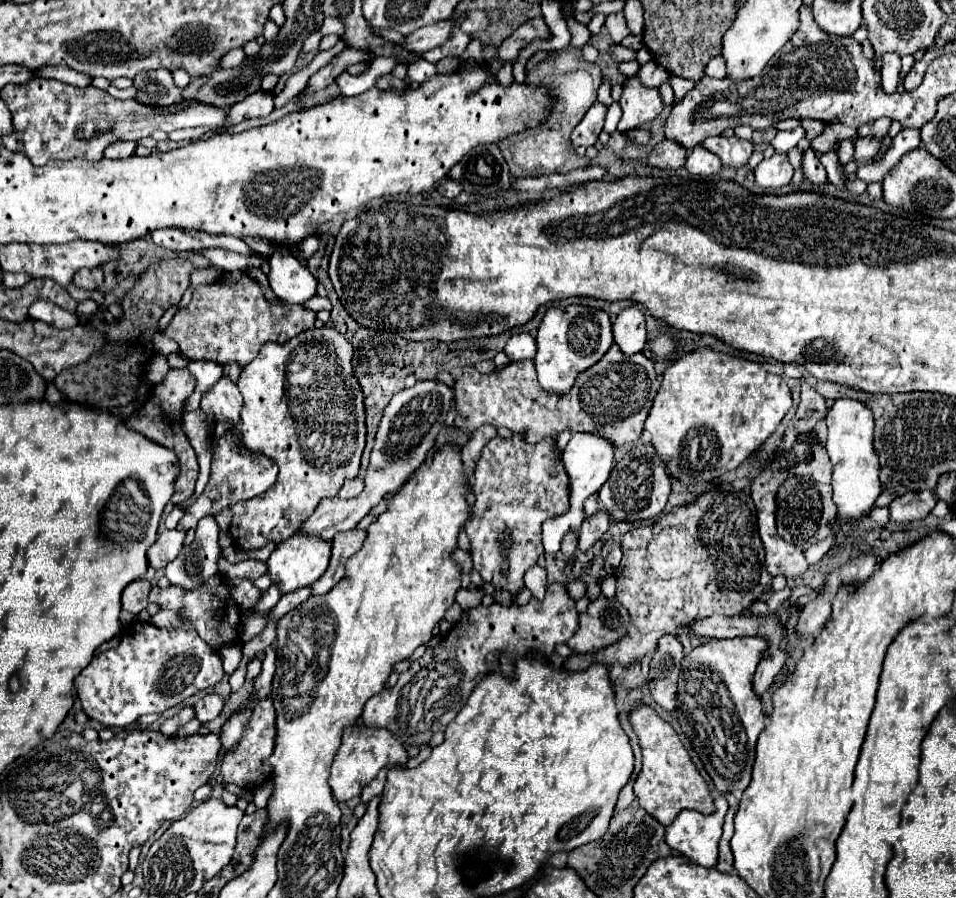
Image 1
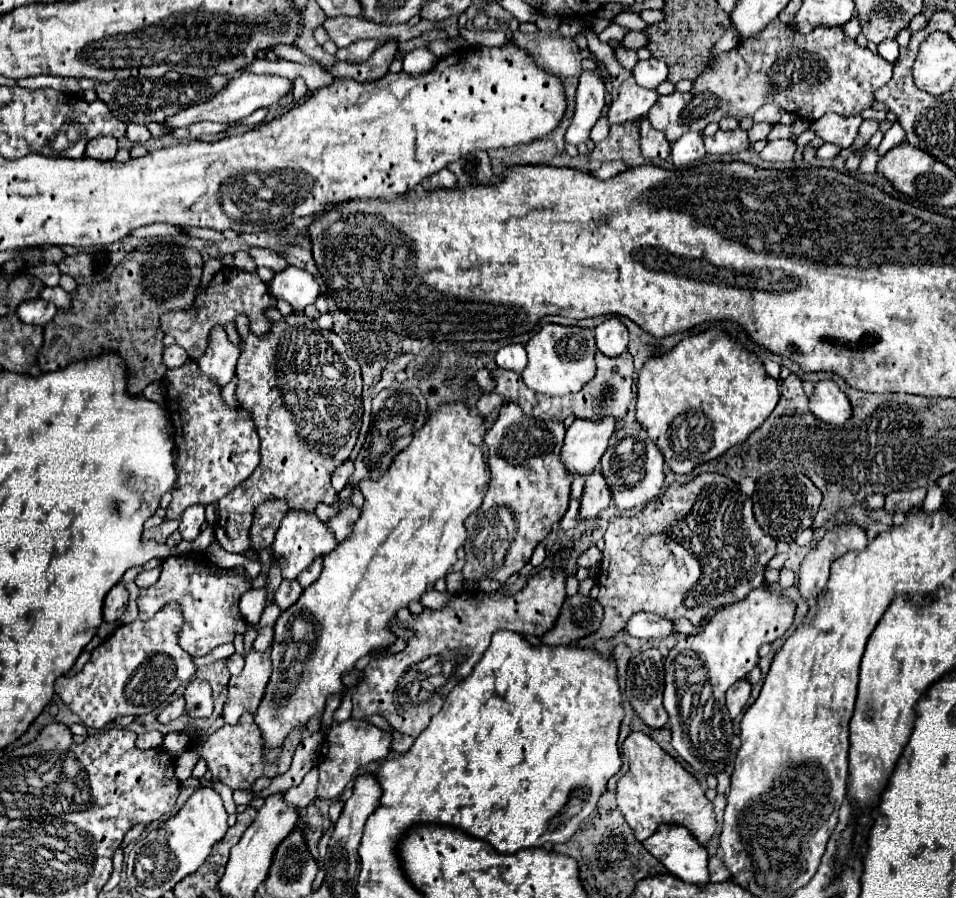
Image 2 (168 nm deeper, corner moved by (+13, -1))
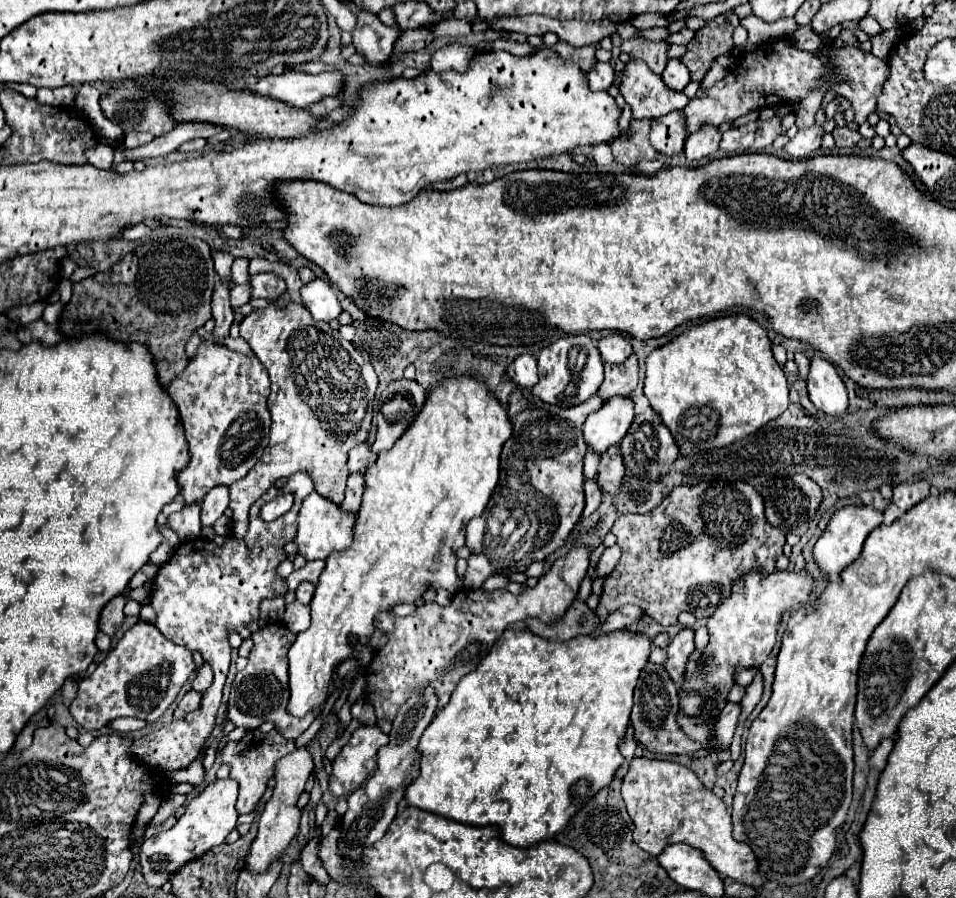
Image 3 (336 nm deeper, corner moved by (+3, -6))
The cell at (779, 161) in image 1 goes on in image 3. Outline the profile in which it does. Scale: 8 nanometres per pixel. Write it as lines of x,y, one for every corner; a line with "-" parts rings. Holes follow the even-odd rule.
826,119
822,125
820,125
820,123
814,123
814,125
808,127
808,129
800,129
800,131
796,133
796,137
790,139
788,145
784,147
786,155
788,155
790,159
794,159
794,161
806,159
806,157
814,155
814,153
820,149
820,145
822,145
822,135
824,135
824,133
832,133
834,127
836,127
834,119

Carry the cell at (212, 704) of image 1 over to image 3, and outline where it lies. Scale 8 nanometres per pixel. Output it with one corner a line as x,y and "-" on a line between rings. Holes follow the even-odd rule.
204,663
204,665
200,665
196,669
196,677
192,681
192,687
202,693
202,691
206,691
210,687
210,683
212,683
212,669
210,669
210,665

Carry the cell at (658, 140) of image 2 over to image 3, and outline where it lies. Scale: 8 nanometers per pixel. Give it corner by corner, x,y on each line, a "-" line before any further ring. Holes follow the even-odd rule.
680,111
652,119
650,143
654,145
654,149
658,153
672,157
672,155
678,155
684,149
684,141
688,137
684,119
686,117
682,117

